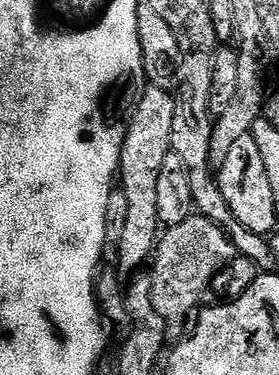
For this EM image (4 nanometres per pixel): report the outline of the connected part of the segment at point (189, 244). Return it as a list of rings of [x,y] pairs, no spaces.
[[[191,215],[180,223],[180,227],[166,229],[161,234],[152,254],[152,299],[160,319],[164,319],[171,334],[181,334],[191,324],[212,279],[235,255],[229,234],[212,219],[201,215]]]

